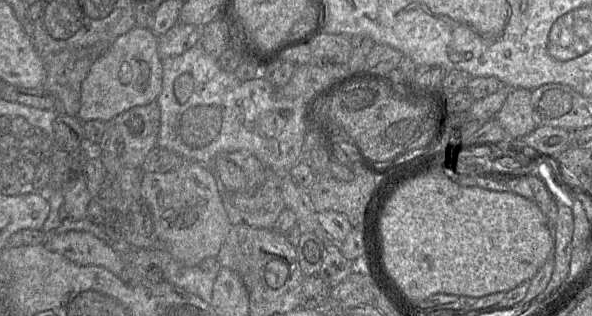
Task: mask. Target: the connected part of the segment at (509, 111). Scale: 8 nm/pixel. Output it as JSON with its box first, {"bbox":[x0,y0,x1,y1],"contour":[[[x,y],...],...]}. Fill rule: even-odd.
{"bbox":[494,89,538,138],"contour":[[[511,89],[503,106],[494,117],[507,132],[508,137],[519,138],[534,131],[538,125],[534,120],[534,109],[531,102],[531,91],[528,89]]]}

